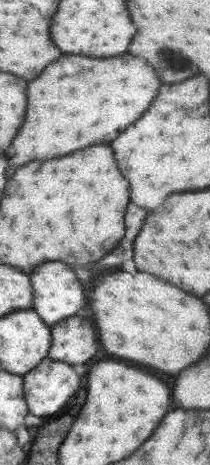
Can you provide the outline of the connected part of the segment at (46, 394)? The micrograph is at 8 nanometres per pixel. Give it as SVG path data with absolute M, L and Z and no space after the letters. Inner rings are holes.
M46 357L38 367L23 375L24 398L32 415L48 417L66 405L80 383L82 379L68 362Z

